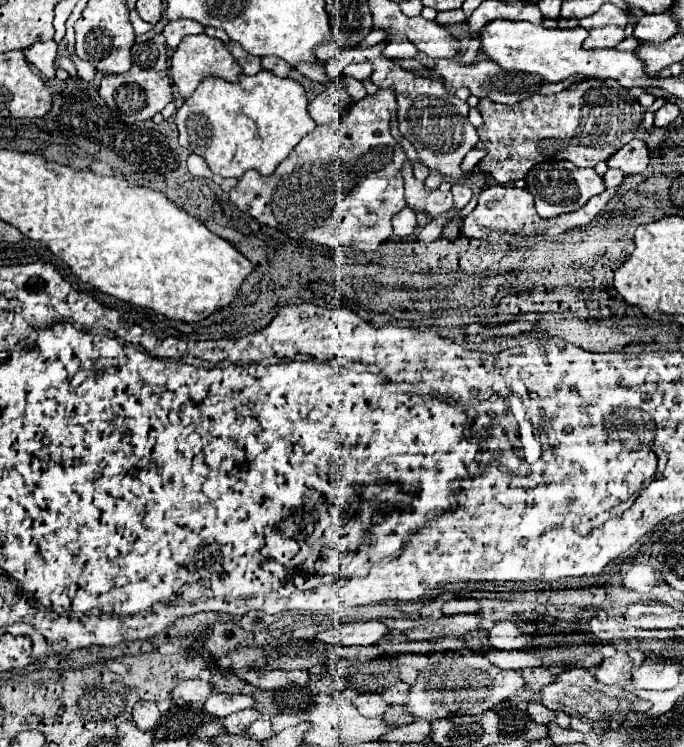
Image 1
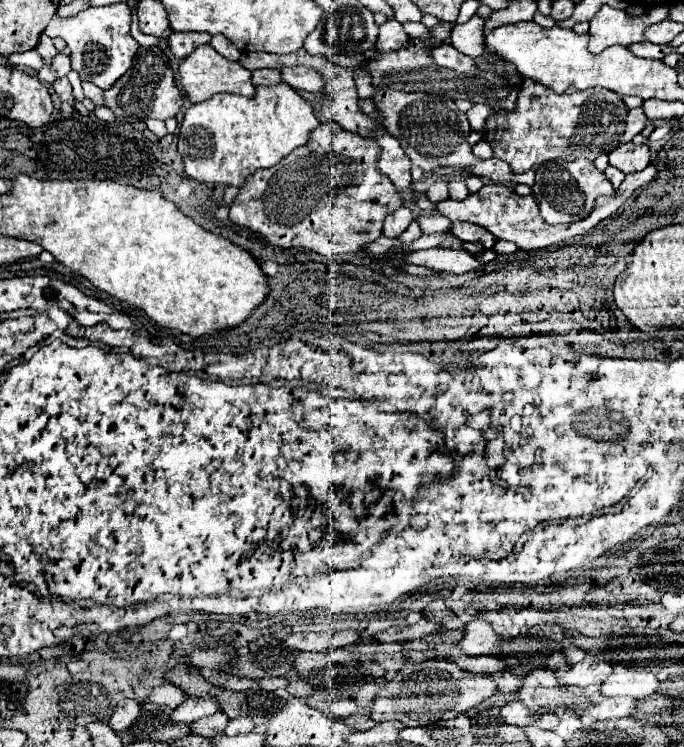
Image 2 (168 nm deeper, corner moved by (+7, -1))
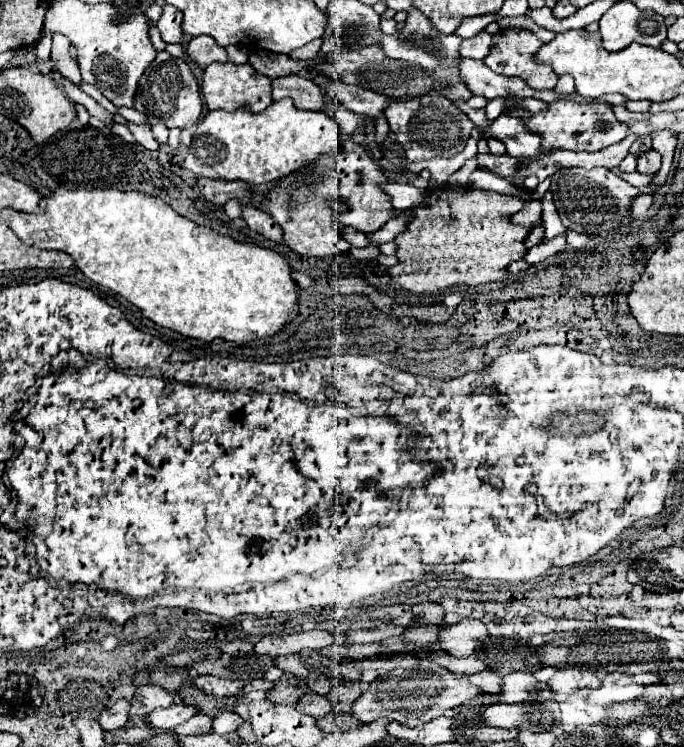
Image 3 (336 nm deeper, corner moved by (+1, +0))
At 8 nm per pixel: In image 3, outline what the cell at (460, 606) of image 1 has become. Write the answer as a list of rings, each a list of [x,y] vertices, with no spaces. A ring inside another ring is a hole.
[[[420,603],[420,605],[414,605],[412,613],[414,613],[414,619],[418,623],[424,623],[424,625],[440,625],[442,619],[444,619],[442,607],[438,603]]]

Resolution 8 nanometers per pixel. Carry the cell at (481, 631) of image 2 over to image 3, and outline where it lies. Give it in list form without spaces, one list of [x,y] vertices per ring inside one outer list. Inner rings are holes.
[[[462,619],[454,625],[444,625],[438,635],[440,651],[452,657],[470,657],[476,653],[476,643],[486,641],[486,627],[478,619]]]

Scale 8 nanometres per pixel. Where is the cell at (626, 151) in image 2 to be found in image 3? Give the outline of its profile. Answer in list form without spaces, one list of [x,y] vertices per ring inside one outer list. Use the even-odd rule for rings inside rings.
[[[646,151],[644,155],[640,155],[638,157],[638,171],[640,173],[648,173],[648,175],[654,175],[654,173],[658,173],[658,169],[660,169],[660,155],[658,155],[658,151]]]

